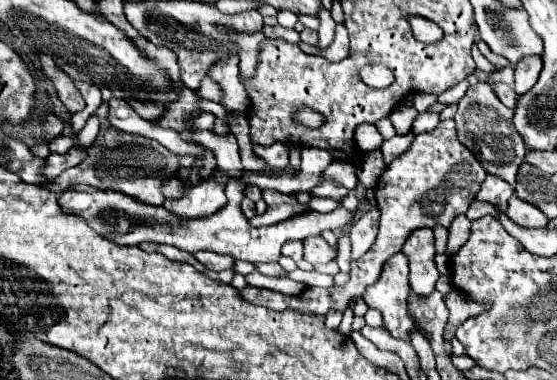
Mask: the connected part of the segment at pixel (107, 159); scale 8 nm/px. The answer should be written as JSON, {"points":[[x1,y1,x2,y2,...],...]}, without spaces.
{"points":[[102,99,102,105,96,109,96,115,100,119,100,133,96,141,88,147,88,157,64,171,58,179,54,179,54,185,50,189,54,191,64,191,66,187,72,187,76,183,92,185,92,187,102,187,102,189,116,189,126,195,138,197,140,201,152,203,152,205,162,205,164,195,162,195,162,177,158,179,158,169,166,169,166,173,176,173,178,171,178,155,162,147,158,141,142,137,142,135,130,135,120,129,114,129,108,123,108,101]]}

